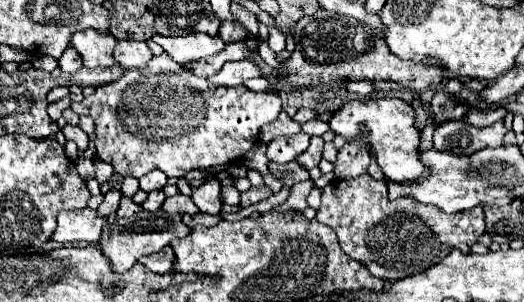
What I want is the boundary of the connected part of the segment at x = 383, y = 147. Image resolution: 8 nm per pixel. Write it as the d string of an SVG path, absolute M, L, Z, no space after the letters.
M371 98L371 100L349 100L329 118L329 130L335 136L343 136L353 142L361 136L361 124L367 128L369 154L377 160L387 180L405 182L419 176L427 176L427 168L419 160L419 130L415 128L415 110L399 98Z

